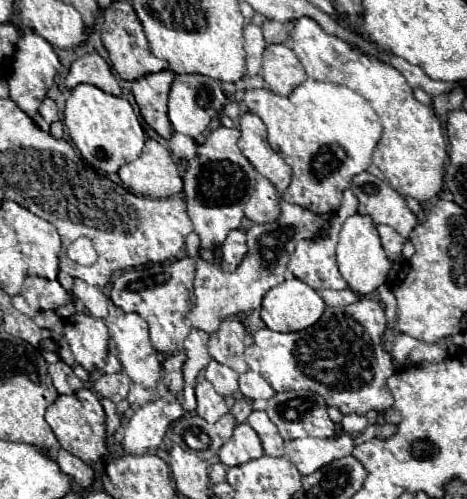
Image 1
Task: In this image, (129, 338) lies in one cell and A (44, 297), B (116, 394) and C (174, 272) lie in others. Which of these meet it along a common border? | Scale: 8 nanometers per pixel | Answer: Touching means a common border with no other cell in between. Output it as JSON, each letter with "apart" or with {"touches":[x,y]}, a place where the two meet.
{"A":"apart","B":{"touches":[128,376]},"C":{"touches":[147,328]}}

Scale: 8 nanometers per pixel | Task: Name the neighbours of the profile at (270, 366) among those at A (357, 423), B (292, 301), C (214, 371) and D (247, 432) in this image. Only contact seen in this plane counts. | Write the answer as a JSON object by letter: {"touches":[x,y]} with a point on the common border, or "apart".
{"A":{"touches":[355,413]},"B":{"touches":[301,329]},"C":"apart","D":"apart"}

